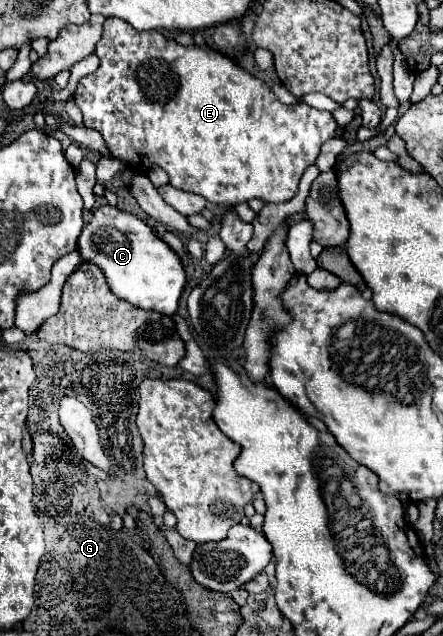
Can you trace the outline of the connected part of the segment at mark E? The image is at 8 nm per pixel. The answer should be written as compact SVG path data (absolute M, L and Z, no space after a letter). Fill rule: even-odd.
M110 17L104 21L104 33L96 45L96 55L100 59L100 67L92 75L86 75L84 79L80 79L76 93L74 93L74 101L84 113L84 125L90 129L96 129L104 137L108 149L112 151L112 157L116 157L132 167L144 165L146 171L150 171L152 167L162 167L170 175L172 187L182 189L182 191L190 191L190 193L198 193L216 205L238 205L238 203L246 203L250 199L262 199L266 203L290 201L298 193L298 181L300 181L302 173L306 171L306 167L314 165L322 143L332 139L338 129L338 123L334 121L332 113L328 113L328 111L318 111L306 103L282 105L276 99L276 95L272 93L272 89L262 79L250 75L246 69L236 65L226 55L222 55L210 47L198 47L198 45L184 47L184 45L176 43L174 39L166 39L160 31L136 31L134 27L126 25L126 21L116 19L116 17Z

